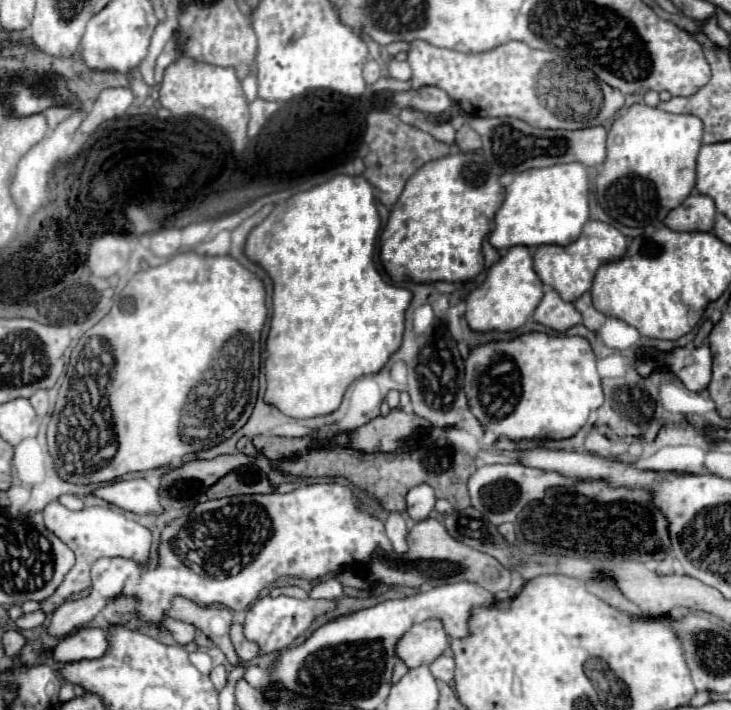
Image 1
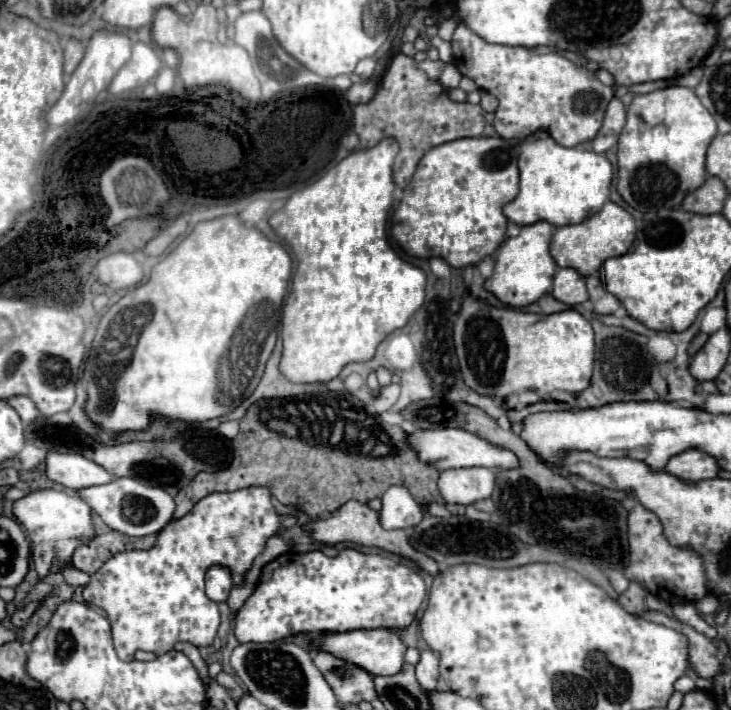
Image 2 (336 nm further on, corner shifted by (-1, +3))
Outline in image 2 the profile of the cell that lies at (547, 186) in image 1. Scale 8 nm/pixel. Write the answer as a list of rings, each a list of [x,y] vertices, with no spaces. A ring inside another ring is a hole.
[[[545,130],[527,136],[519,148],[521,188],[517,198],[503,208],[511,222],[519,226],[535,224],[539,220],[547,220],[553,226],[579,224],[591,214],[597,214],[609,200],[613,168],[605,154],[589,152],[585,146],[559,146]]]

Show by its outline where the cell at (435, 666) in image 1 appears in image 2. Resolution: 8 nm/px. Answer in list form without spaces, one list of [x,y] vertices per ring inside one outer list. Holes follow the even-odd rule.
[[[423,650],[415,664],[415,676],[423,690],[435,690],[439,678],[439,656],[433,650]]]

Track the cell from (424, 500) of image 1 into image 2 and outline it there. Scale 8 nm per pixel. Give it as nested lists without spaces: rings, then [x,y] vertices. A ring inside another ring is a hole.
[[[391,486],[383,494],[381,504],[383,506],[379,510],[379,520],[385,530],[411,528],[417,526],[423,518],[423,510],[411,498],[409,490],[403,490],[403,486]]]

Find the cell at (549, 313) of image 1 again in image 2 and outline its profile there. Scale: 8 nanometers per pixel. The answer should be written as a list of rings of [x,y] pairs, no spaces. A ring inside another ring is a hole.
[[[561,268],[555,274],[551,294],[567,306],[585,302],[589,298],[587,288],[585,288],[585,276],[581,276],[575,268]]]

